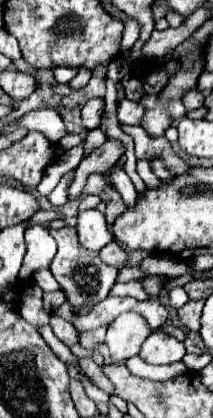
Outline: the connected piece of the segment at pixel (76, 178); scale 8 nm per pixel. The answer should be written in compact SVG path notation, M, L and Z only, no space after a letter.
M107 138L107 142L95 150L93 154L85 156L79 166L73 170L73 178L71 178L71 184L69 184L69 202L77 198L77 194L81 194L83 186L87 184L87 178L89 174L93 172L107 172L121 156L123 156L123 144L117 142L117 140L111 140Z

